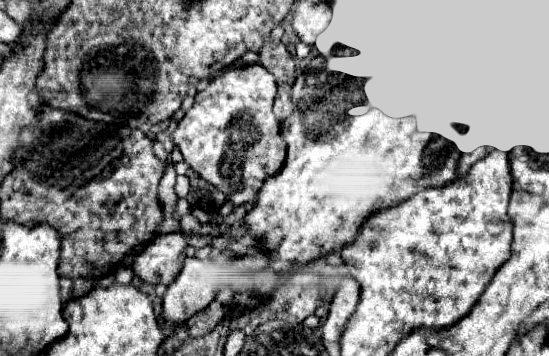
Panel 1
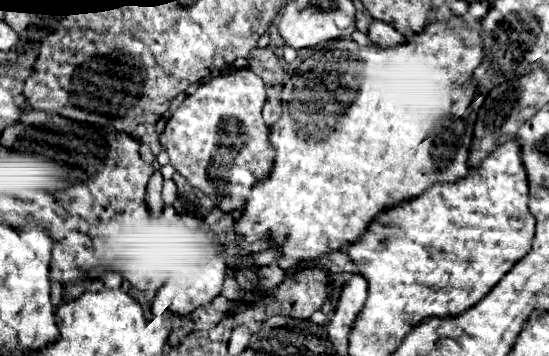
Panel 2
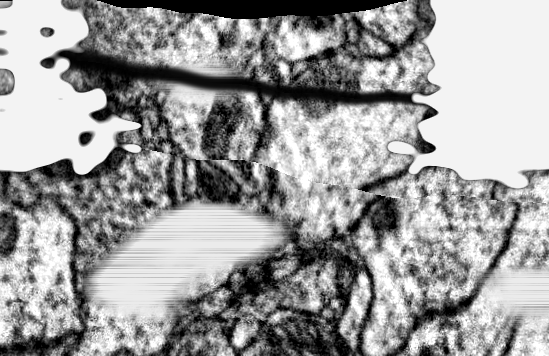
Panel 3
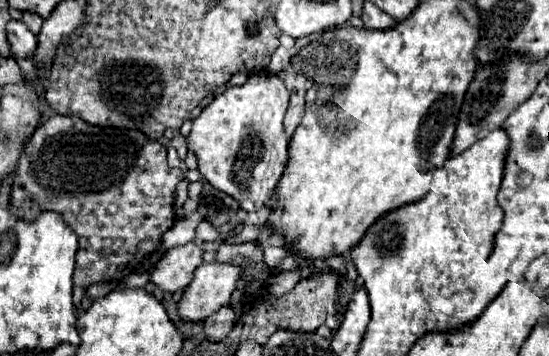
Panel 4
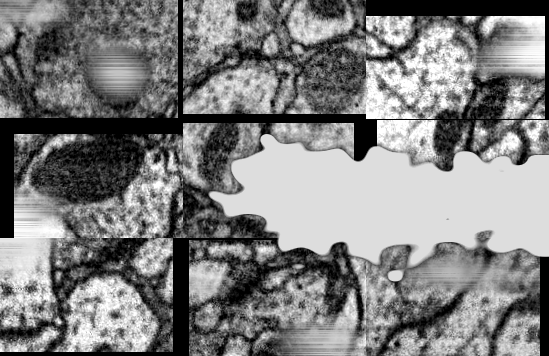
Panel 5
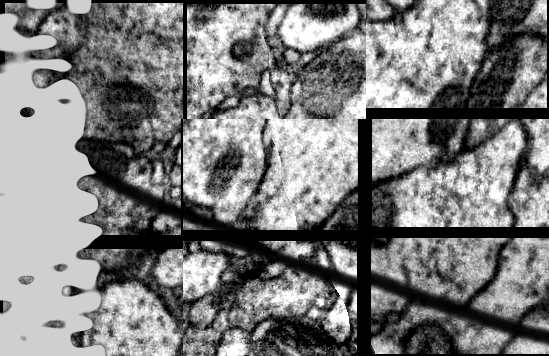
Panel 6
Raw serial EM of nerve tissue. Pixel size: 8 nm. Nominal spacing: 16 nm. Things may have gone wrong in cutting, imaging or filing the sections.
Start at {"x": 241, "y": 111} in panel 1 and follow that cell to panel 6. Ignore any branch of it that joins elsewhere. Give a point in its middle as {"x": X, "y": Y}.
{"x": 222, "y": 153}

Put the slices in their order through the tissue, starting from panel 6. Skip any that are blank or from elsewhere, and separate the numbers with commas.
6, 5, 4, 3, 2, 1

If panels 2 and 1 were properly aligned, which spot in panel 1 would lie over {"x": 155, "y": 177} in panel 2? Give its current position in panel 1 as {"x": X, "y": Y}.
{"x": 169, "y": 173}

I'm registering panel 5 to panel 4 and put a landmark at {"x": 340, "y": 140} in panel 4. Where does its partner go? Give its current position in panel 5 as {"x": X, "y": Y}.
{"x": 320, "y": 130}

